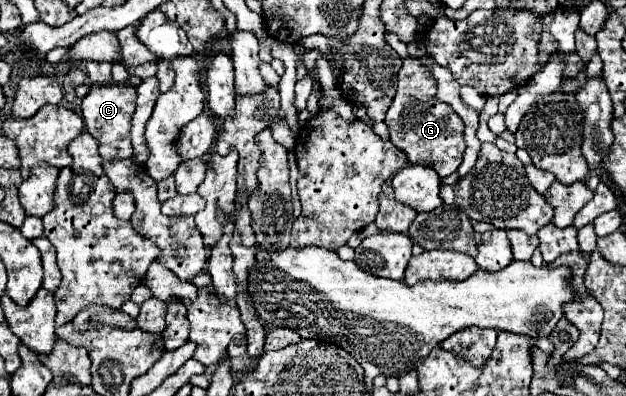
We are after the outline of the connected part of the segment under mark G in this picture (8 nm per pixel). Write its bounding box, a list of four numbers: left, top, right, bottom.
[386,59,464,179]

